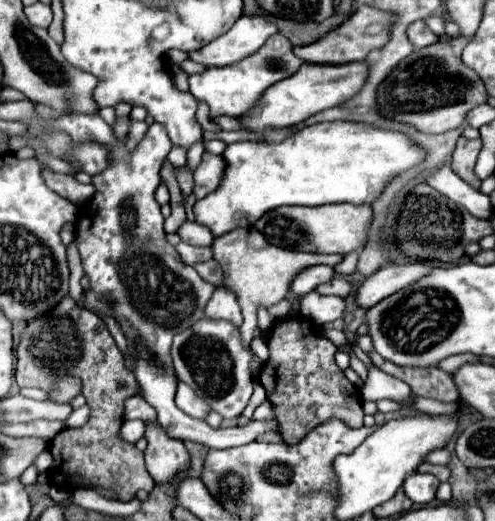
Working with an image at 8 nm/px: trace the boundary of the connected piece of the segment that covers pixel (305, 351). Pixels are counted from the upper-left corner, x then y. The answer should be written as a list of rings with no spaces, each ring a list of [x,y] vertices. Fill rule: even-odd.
[[[289,316],[277,320],[267,336],[269,360],[259,372],[259,382],[267,390],[267,400],[281,424],[281,436],[289,446],[301,442],[315,426],[329,418],[339,418],[351,428],[363,426],[361,392],[335,364],[337,346],[321,336],[311,320]]]

